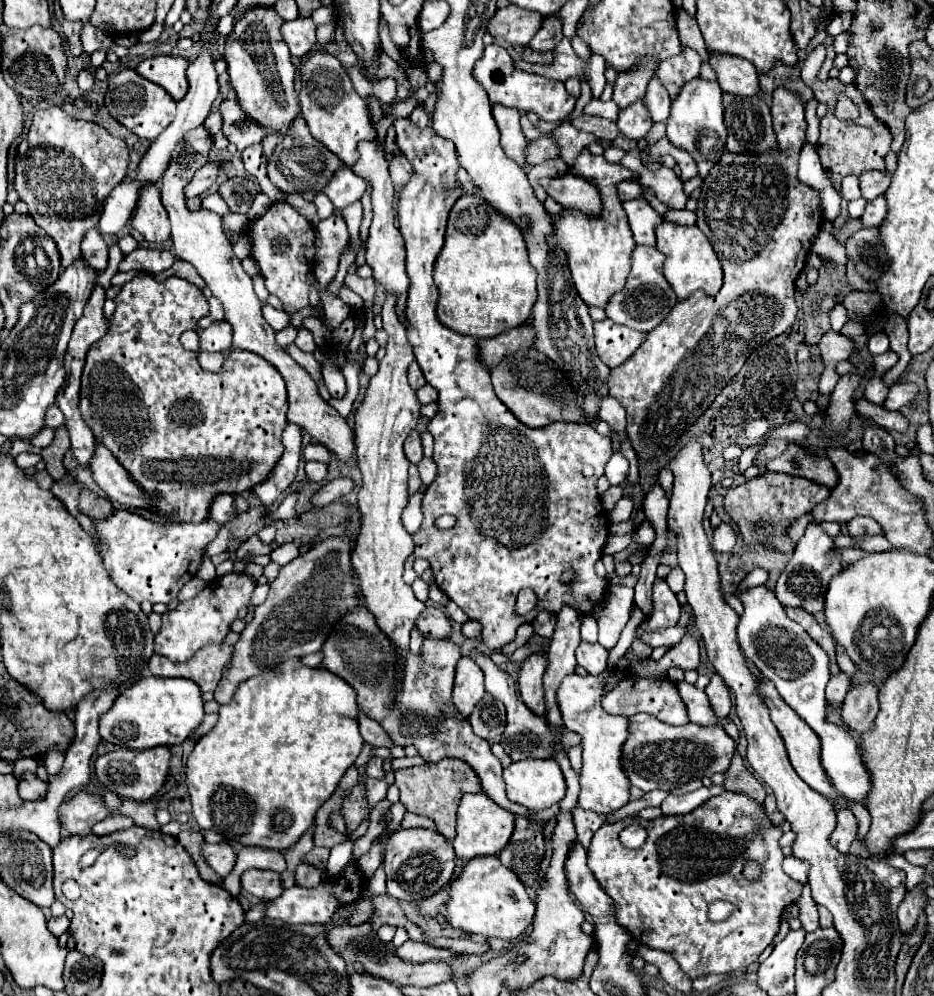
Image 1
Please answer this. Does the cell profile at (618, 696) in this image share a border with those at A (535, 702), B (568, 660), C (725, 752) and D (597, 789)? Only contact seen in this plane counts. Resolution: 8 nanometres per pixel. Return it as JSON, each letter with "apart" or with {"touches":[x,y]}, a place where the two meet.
{"A":"apart","B":"apart","C":{"touches":[658,718]},"D":{"touches":[610,712]}}

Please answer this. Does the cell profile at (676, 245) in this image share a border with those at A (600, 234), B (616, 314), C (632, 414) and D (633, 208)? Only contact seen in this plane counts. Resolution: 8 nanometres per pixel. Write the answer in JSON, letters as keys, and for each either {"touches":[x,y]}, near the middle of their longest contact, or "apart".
{"A":"apart","B":{"touches":[663,275]},"C":{"touches":[719,262]},"D":{"touches":[654,232]}}

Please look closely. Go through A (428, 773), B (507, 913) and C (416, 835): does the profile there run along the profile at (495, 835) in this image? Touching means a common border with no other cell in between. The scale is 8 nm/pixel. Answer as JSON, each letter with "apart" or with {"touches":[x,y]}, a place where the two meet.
{"A":{"touches":[457,807]},"B":{"touches":[479,855]},"C":{"touches":[453,850]}}

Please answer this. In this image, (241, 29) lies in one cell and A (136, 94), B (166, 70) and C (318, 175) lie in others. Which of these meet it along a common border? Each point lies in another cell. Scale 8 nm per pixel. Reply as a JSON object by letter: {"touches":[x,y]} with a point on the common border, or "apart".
{"A":"apart","B":"apart","C":{"touches":[291,127]}}

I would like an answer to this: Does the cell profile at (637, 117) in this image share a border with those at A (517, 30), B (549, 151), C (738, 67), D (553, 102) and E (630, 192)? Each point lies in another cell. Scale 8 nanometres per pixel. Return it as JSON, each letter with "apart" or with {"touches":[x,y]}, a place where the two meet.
{"A":"apart","B":"apart","C":"apart","D":"apart","E":"apart"}

